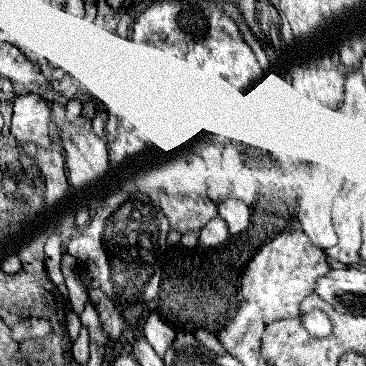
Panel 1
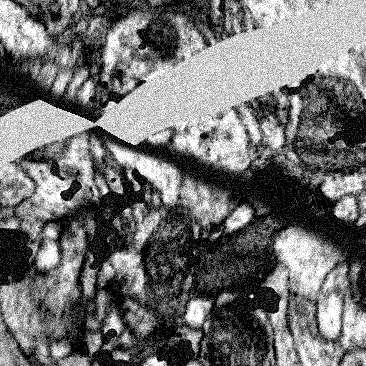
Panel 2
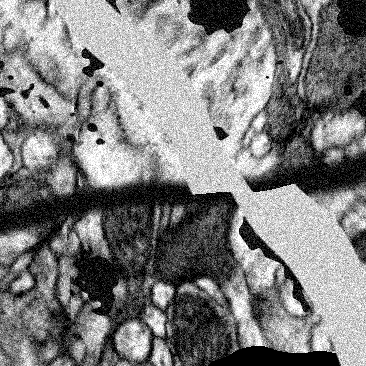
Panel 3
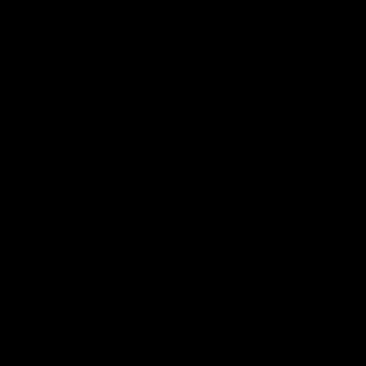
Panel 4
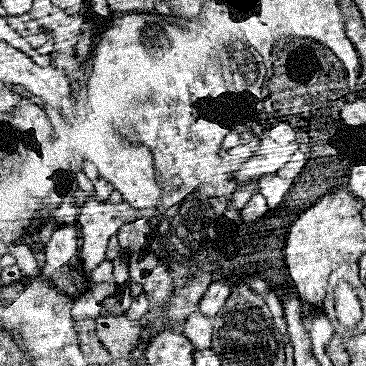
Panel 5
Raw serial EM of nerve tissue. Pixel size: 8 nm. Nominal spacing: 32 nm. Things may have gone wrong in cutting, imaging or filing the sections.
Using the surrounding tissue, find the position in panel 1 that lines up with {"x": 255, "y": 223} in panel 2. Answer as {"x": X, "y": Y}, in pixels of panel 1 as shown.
{"x": 230, "y": 245}

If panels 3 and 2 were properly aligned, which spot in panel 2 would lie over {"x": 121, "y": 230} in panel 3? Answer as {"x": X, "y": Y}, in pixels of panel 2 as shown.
{"x": 162, "y": 253}

